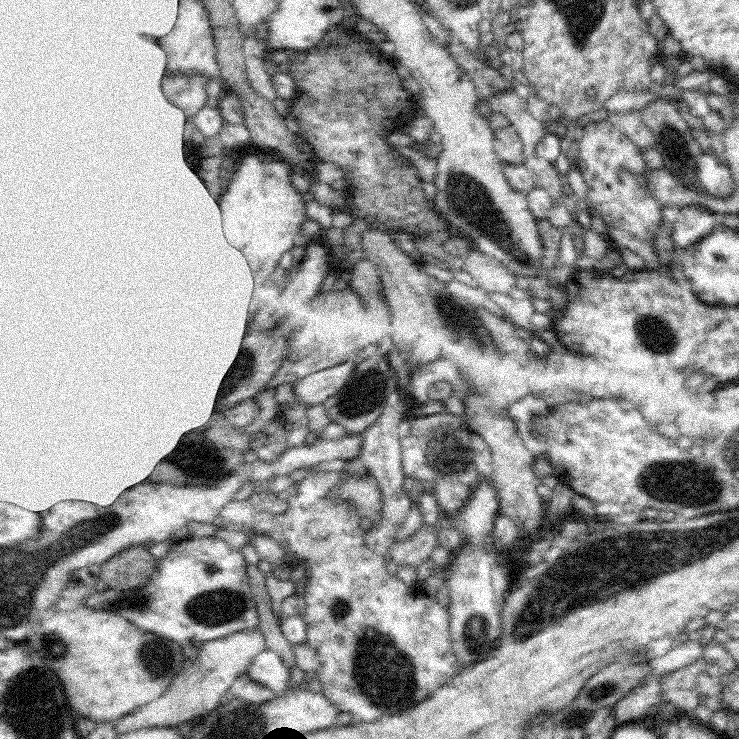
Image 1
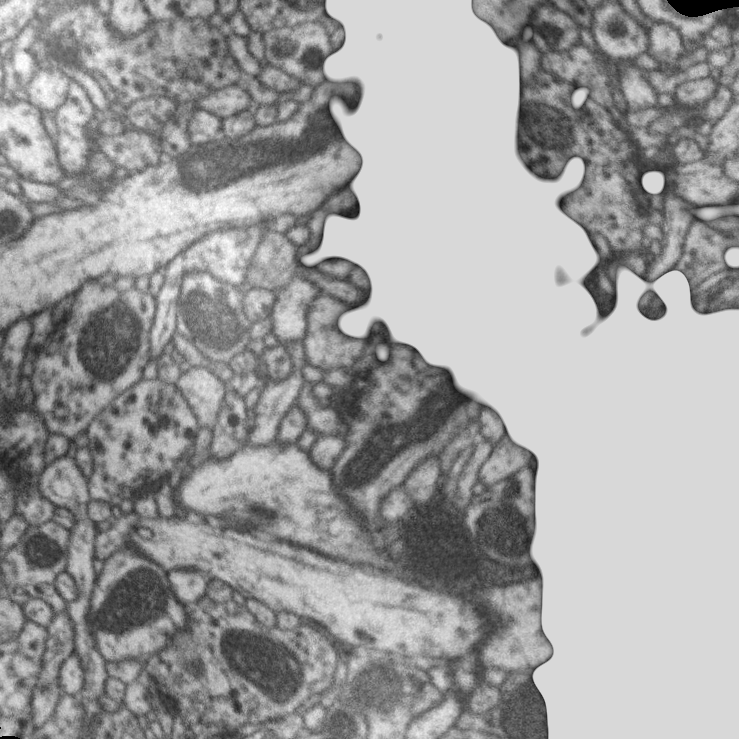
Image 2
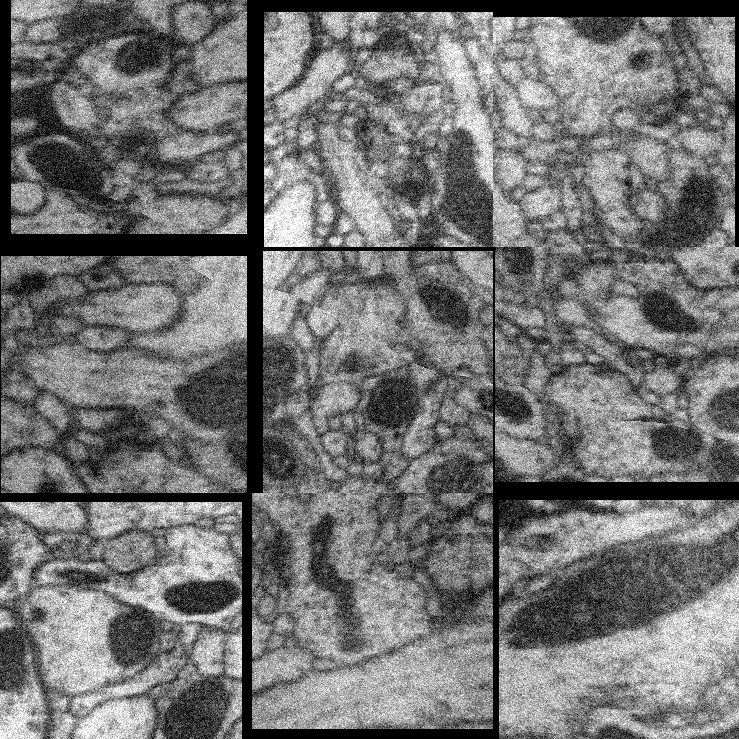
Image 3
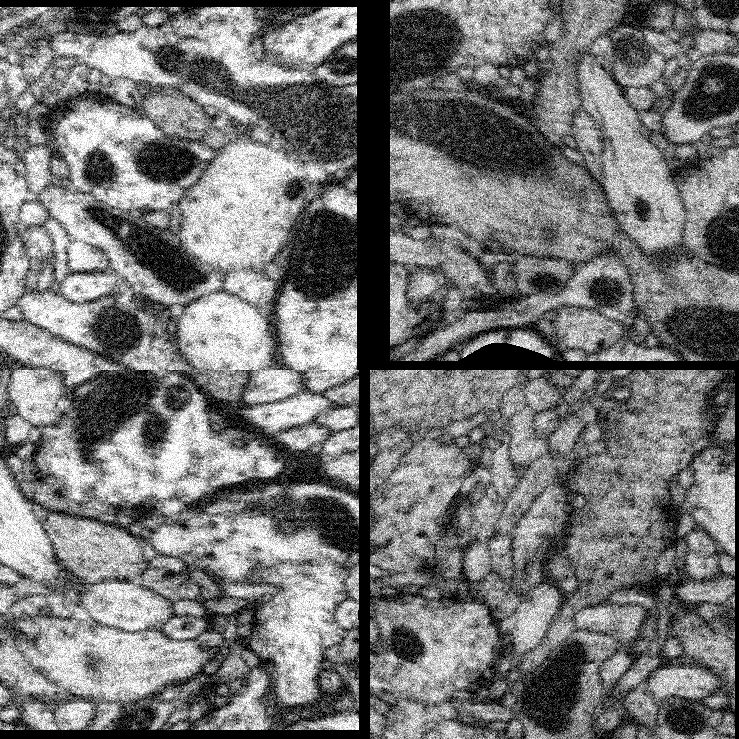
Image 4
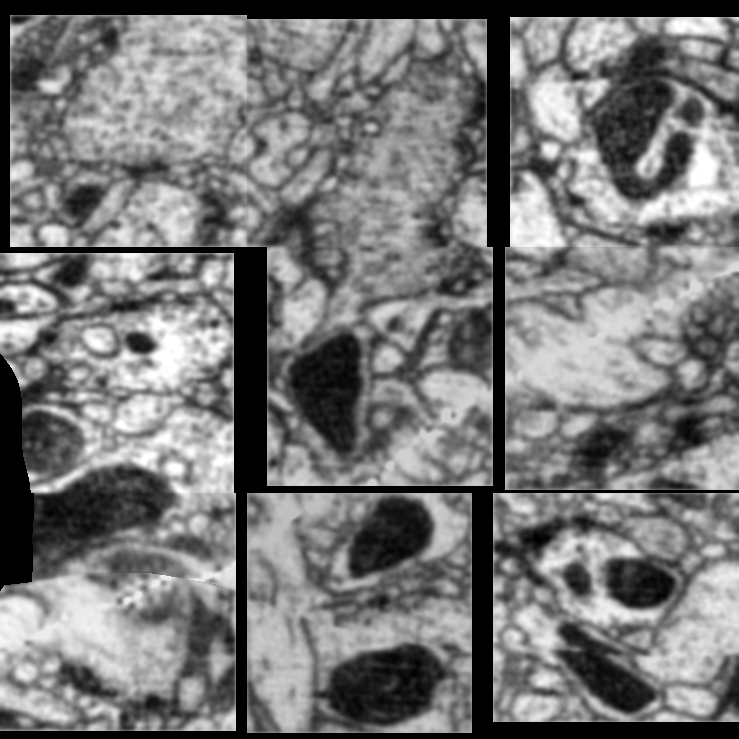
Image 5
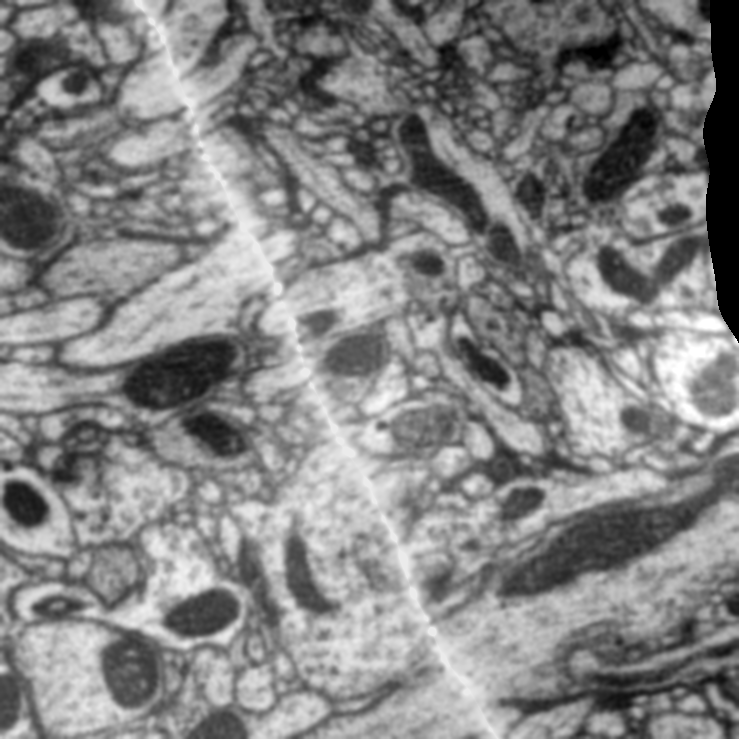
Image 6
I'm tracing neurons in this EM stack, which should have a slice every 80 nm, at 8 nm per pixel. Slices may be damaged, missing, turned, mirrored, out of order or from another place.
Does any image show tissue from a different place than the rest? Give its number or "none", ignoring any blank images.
2

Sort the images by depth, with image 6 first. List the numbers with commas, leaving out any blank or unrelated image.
6, 3, 1, 4, 5

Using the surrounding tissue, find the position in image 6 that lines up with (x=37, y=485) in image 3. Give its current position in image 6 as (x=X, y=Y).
(x=8, y=499)

